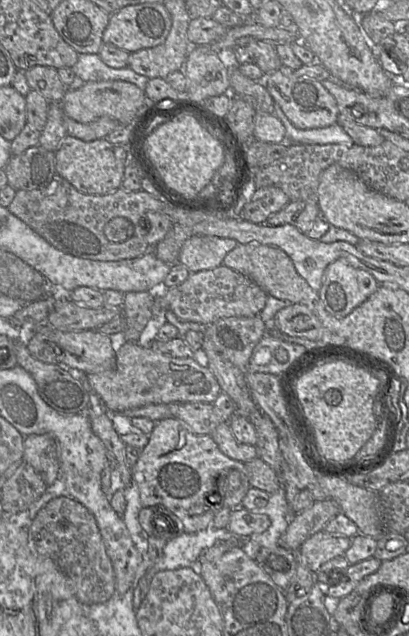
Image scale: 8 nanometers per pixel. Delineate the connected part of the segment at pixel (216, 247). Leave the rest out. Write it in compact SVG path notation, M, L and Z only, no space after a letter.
M192 236L183 243L177 262L184 265L190 273L211 270L223 265L226 255L238 245L236 240L229 238Z

